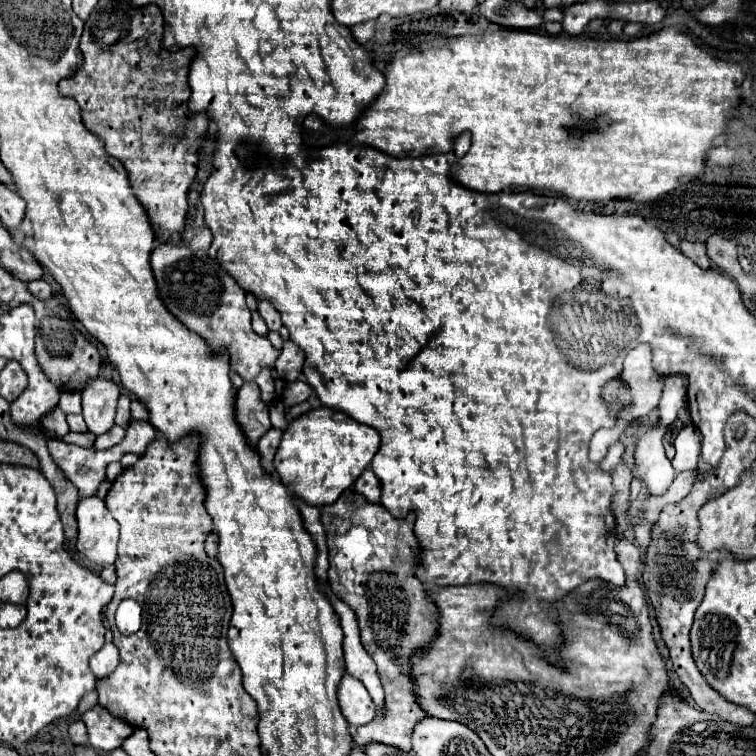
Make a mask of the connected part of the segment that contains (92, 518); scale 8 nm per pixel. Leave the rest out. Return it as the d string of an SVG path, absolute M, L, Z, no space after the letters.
M87 497L77 505L77 551L97 565L113 565L117 559L119 523L107 513L103 499Z

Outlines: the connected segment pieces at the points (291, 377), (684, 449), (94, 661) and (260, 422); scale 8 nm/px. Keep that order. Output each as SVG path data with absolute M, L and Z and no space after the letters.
M285 341L283 349L281 349L281 355L275 363L275 369L279 371L279 375L285 379L285 381L297 381L301 377L301 369L303 369L303 349L299 349L293 341Z
M693 425L685 427L675 439L675 449L677 449L677 453L671 461L675 471L697 469L697 461L699 461L699 453L701 453L699 431Z
M105 643L105 647L91 657L91 671L97 679L107 677L119 665L119 651L113 643Z
M243 383L243 387L237 391L235 421L243 429L249 447L257 447L259 439L271 429L269 409L261 401L261 393L255 383Z

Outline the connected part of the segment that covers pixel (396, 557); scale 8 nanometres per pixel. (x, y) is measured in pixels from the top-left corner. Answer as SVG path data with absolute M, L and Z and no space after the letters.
M347 489L337 503L321 507L321 521L323 515L347 515L347 521L343 519L343 523L341 517L337 517L337 521L331 523L335 529L331 527L327 535L329 587L355 611L361 629L361 643L377 663L377 673L385 689L387 713L383 713L383 717L375 717L363 727L357 727L353 741L359 747L385 743L411 753L411 729L415 727L415 721L425 717L425 713L419 711L415 701L411 677L407 677L407 661L411 653L427 649L435 639L437 621L435 605L431 605L421 581L413 575L413 565L419 555L419 545L413 533L415 513L409 513L403 521L395 519L383 505L371 505Z

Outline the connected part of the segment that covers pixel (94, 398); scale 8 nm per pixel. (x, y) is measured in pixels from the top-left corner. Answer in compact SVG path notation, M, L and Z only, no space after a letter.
M91 379L87 381L85 389L81 391L81 405L83 417L91 433L103 435L115 423L115 407L119 399L119 387L109 379Z

